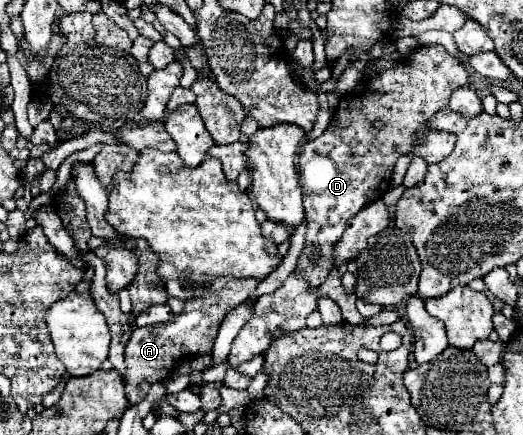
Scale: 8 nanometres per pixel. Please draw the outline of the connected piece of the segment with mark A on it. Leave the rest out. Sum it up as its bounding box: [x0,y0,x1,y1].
[124,277,260,405]

